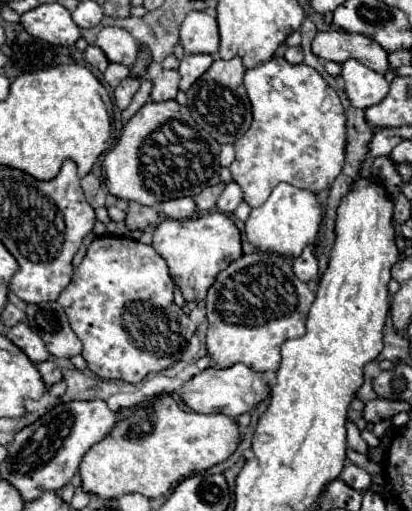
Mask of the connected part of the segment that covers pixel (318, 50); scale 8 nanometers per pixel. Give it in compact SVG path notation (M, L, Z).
M342 30L318 32L312 40L312 52L336 64L354 58L378 74L388 72L388 52L364 34L346 34Z

